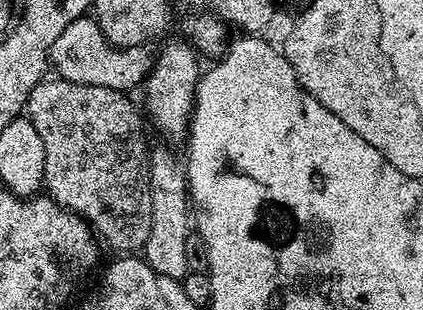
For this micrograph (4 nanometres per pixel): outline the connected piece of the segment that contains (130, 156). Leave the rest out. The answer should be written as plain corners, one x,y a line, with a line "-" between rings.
47,77
31,90
25,108
33,129
37,129
37,134
41,136
41,141
45,145
43,181
46,194
54,199
59,206
71,212
71,214
80,215
82,219
86,219
87,224
91,226
91,230
95,232
96,236
104,244
107,242
113,250
119,251
115,253
142,252
145,241
149,237
149,229
151,228
151,186
149,185
149,169
151,165
149,162
149,142
147,143
147,135
143,132
144,116
141,114
141,111
141,116
139,116
138,109
127,99
130,98
122,91
101,89
97,85
77,85
76,83
70,83
58,77

